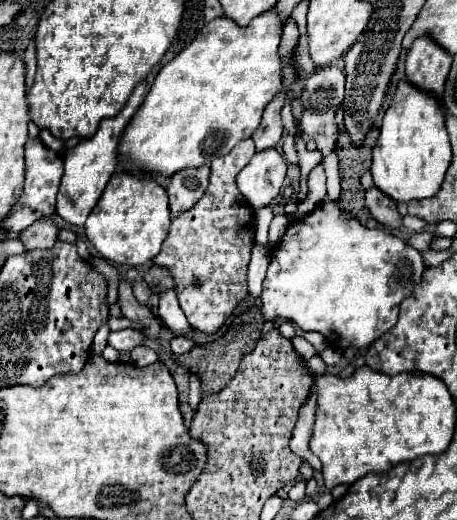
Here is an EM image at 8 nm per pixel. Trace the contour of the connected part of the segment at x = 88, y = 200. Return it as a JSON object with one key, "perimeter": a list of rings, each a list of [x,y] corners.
{"perimeter":[[[141,80],[137,84],[137,88],[133,90],[127,106],[115,118],[103,120],[99,124],[99,130],[91,138],[87,138],[87,142],[79,142],[75,148],[65,152],[65,156],[63,156],[63,160],[65,160],[65,174],[61,178],[61,188],[59,188],[59,194],[57,194],[57,214],[63,220],[67,220],[67,222],[71,222],[75,226],[83,226],[85,224],[85,218],[89,216],[89,212],[97,204],[99,196],[103,194],[107,182],[111,180],[111,176],[115,172],[119,136],[121,136],[125,124],[129,122],[129,118],[135,114],[135,110],[143,102],[145,94],[147,94],[147,82]]]}

